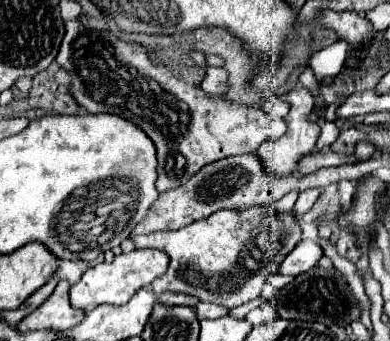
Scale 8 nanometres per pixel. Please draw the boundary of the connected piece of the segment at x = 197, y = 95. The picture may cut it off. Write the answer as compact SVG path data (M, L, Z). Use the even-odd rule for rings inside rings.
M72 19L66 23L66 35L60 43L56 61L60 63L60 67L64 67L70 73L70 77L72 77L70 95L74 97L74 101L78 105L86 107L90 113L116 113L120 117L126 117L154 141L154 145L158 149L156 187L160 191L180 187L208 163L214 163L214 161L230 157L230 155L252 153L264 141L278 139L278 137L282 137L282 133L286 133L286 121L282 117L274 117L262 109L252 109L252 107L238 105L238 103L226 103L226 101L206 95L196 85L204 79L202 67L186 67L186 69L178 69L178 71L162 69L162 65L156 67L150 63L146 51L140 45L120 41L110 33L86 29L78 19Z

